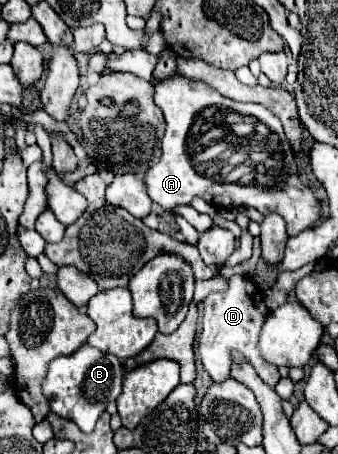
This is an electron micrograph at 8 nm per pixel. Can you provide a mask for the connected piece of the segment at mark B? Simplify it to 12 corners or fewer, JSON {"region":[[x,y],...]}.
{"region":[[84,344],[50,364],[52,412],[90,432],[122,392],[116,356]]}

